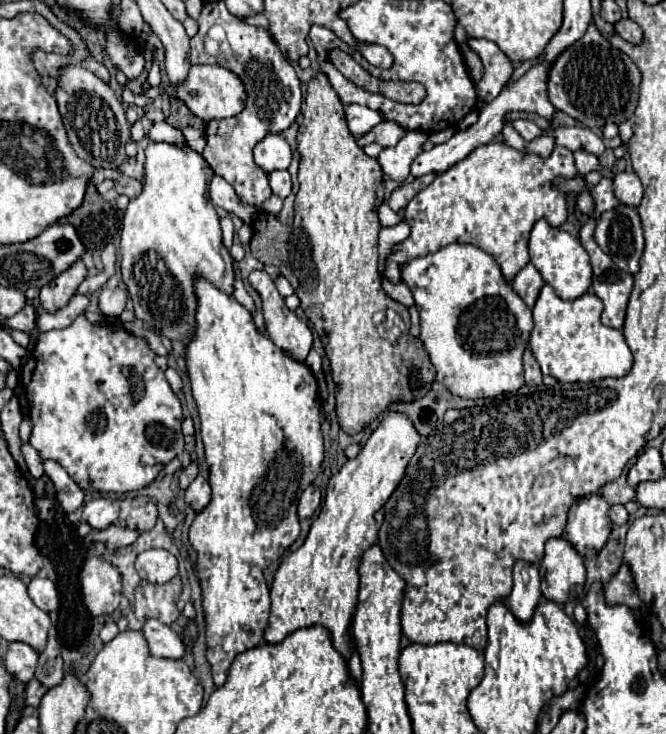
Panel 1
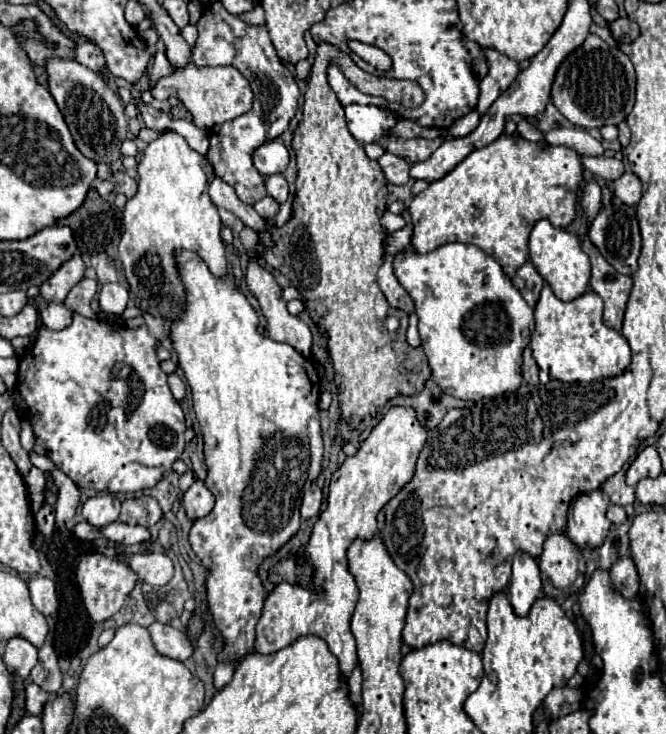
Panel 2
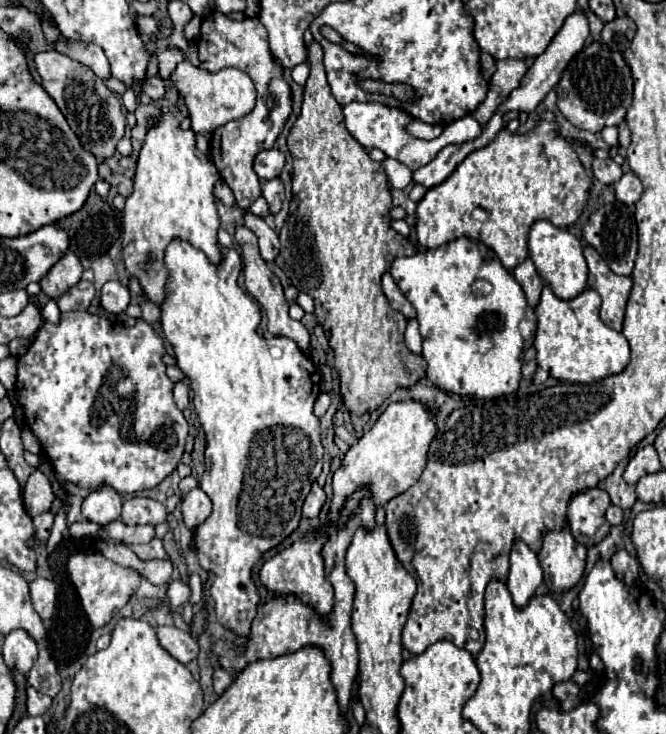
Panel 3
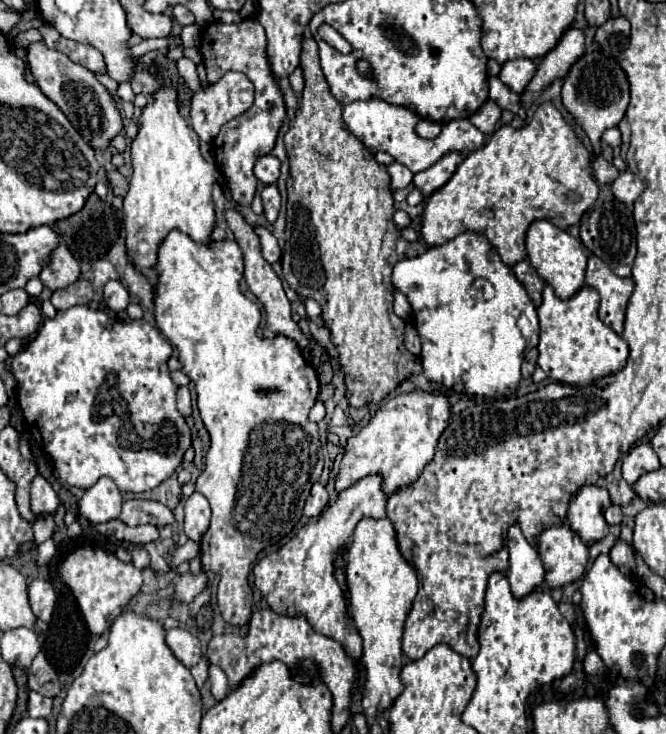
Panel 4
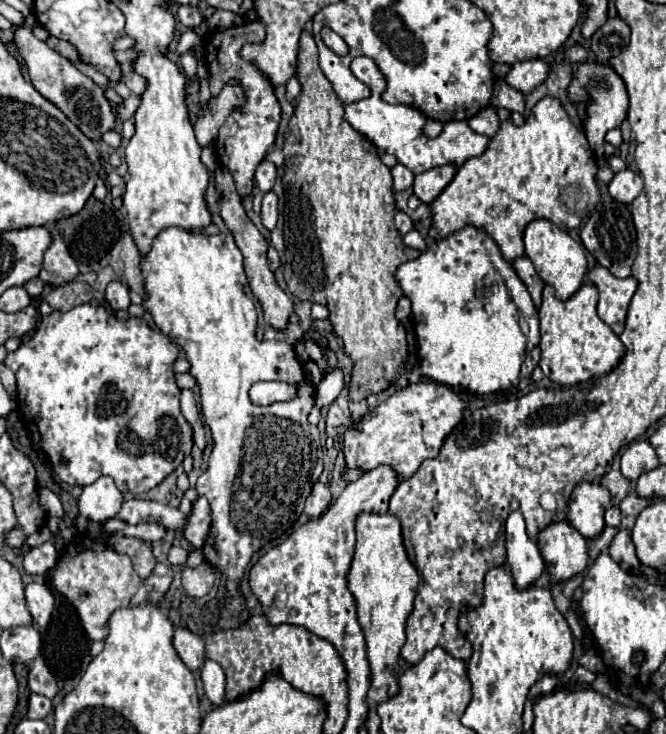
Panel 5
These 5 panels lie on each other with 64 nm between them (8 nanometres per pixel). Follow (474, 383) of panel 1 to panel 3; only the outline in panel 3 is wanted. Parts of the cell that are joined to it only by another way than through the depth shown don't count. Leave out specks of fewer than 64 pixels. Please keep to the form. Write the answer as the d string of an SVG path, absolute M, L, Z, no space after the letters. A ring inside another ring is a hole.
M462 236L434 250L392 262L390 274L418 314L422 356L428 364L426 378L446 392L498 398L518 390L524 352L518 322L522 318L534 320L534 308L524 300L524 290L514 276L492 256L486 244ZM480 280L492 284L488 296L482 294Z

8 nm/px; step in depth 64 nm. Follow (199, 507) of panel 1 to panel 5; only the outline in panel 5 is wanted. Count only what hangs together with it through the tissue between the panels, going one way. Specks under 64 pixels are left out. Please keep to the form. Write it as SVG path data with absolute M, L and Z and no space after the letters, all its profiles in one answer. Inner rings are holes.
M200 496L192 504L190 522L184 528L184 538L192 548L202 548L208 532L210 532L210 504L204 496Z

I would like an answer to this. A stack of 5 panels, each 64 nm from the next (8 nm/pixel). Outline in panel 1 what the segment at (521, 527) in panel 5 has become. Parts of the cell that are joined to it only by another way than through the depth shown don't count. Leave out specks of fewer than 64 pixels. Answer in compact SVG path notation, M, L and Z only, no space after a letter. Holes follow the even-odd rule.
M516 560L516 564L514 564L514 586L512 586L510 596L506 598L510 612L522 622L530 620L540 596L542 596L542 592L540 592L538 568L530 562Z

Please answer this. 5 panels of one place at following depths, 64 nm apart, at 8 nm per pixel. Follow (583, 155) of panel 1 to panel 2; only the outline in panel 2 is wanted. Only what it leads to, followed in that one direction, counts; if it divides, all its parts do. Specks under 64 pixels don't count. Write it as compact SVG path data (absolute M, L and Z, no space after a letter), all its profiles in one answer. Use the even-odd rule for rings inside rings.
M598 156L598 158L582 158L582 166L586 170L590 170L592 174L596 174L598 178L606 180L606 182L614 182L616 178L620 178L624 174L622 162L618 162L614 158L604 158L604 156Z

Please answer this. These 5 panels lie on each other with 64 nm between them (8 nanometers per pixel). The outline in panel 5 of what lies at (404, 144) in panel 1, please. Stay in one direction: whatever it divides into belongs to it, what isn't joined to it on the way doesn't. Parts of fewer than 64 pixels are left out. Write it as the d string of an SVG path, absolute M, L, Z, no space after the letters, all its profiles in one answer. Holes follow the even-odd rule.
M396 164L392 168L392 176L394 176L394 192L408 190L412 186L412 182L414 182L414 174L402 164Z

